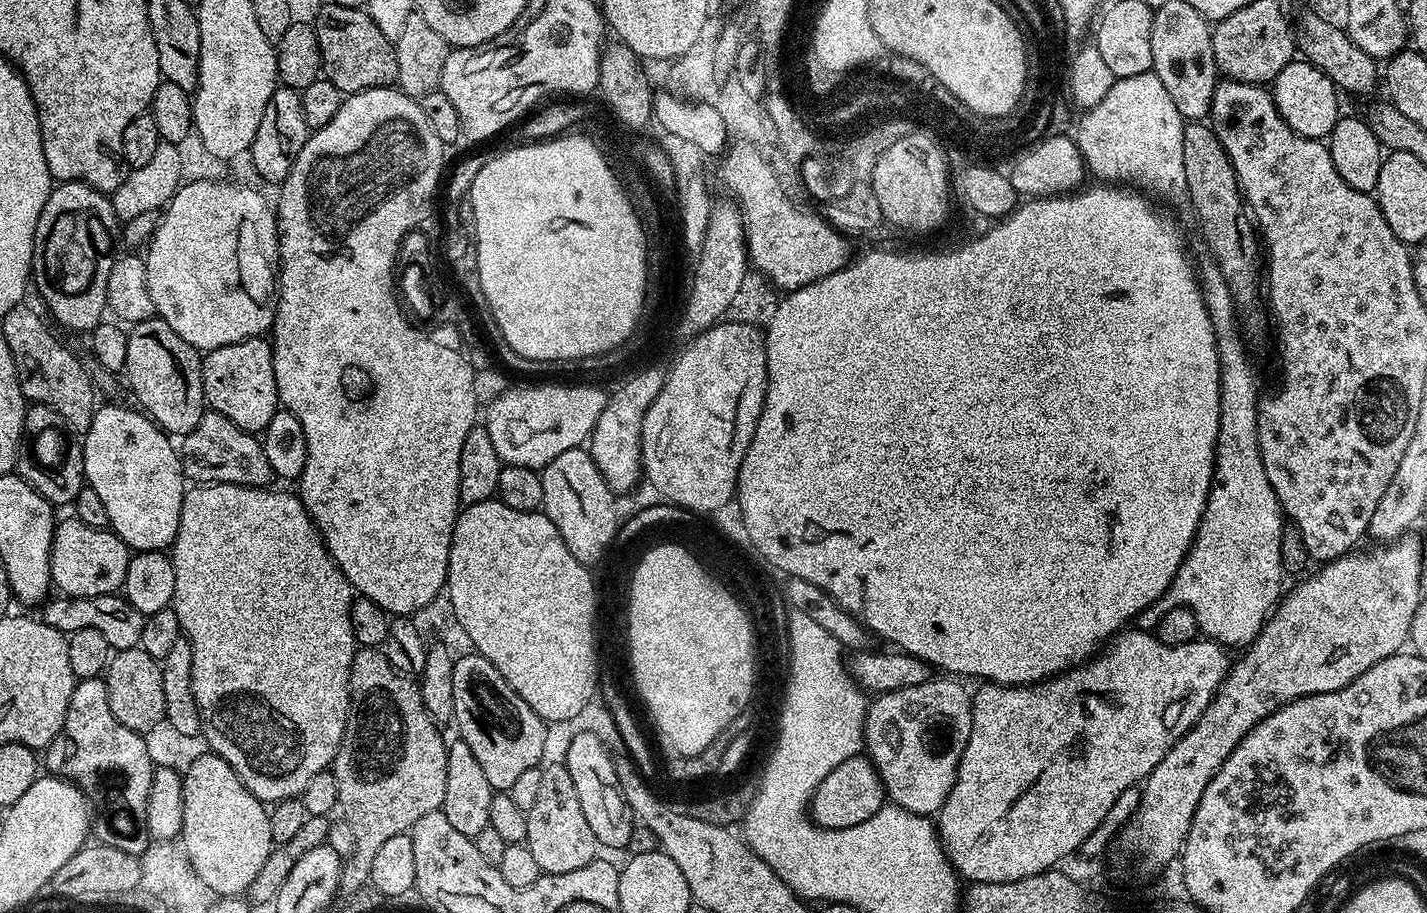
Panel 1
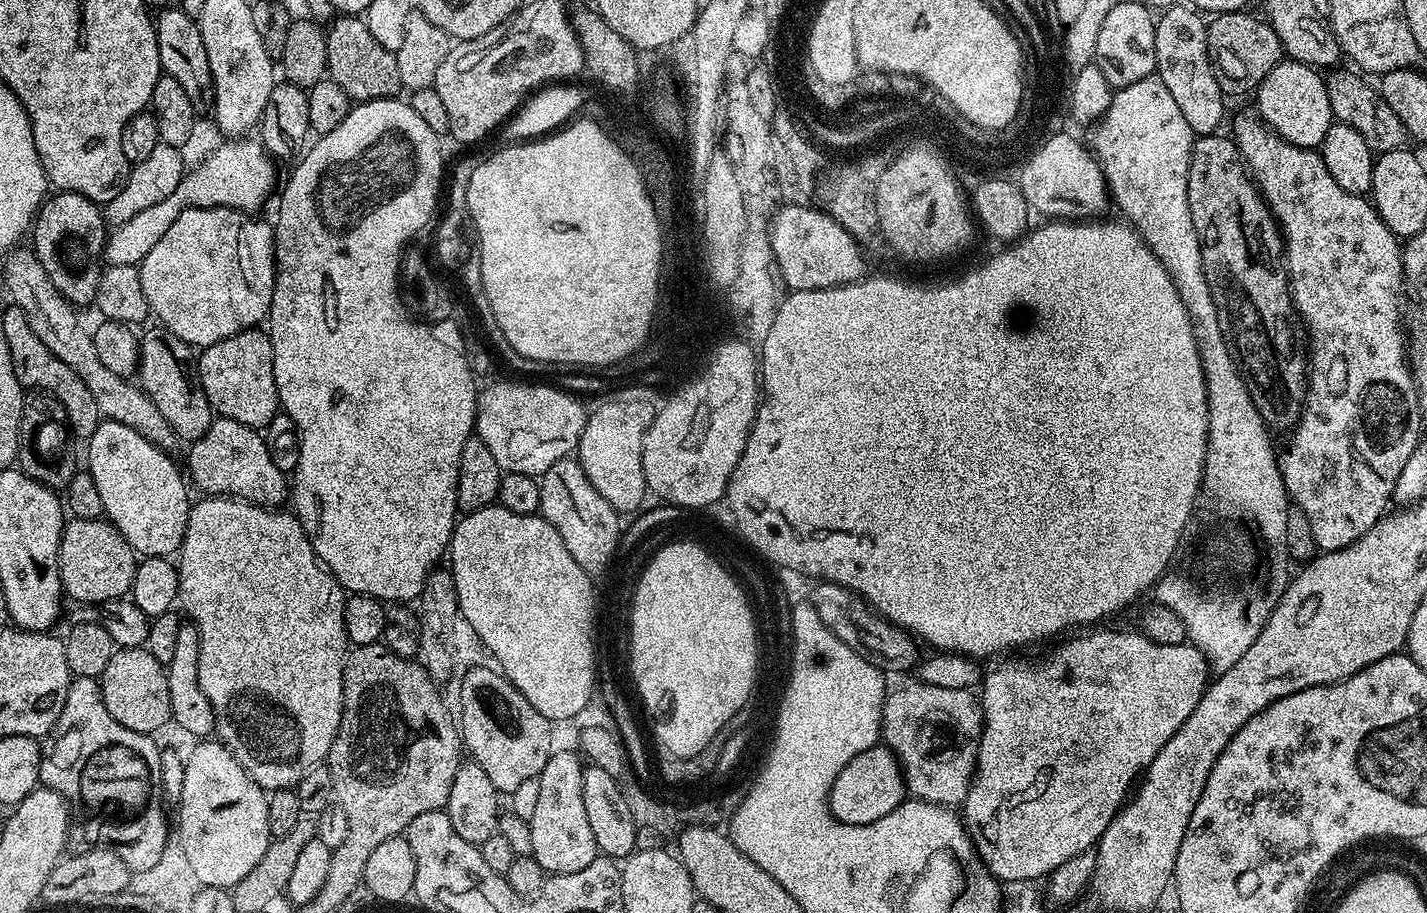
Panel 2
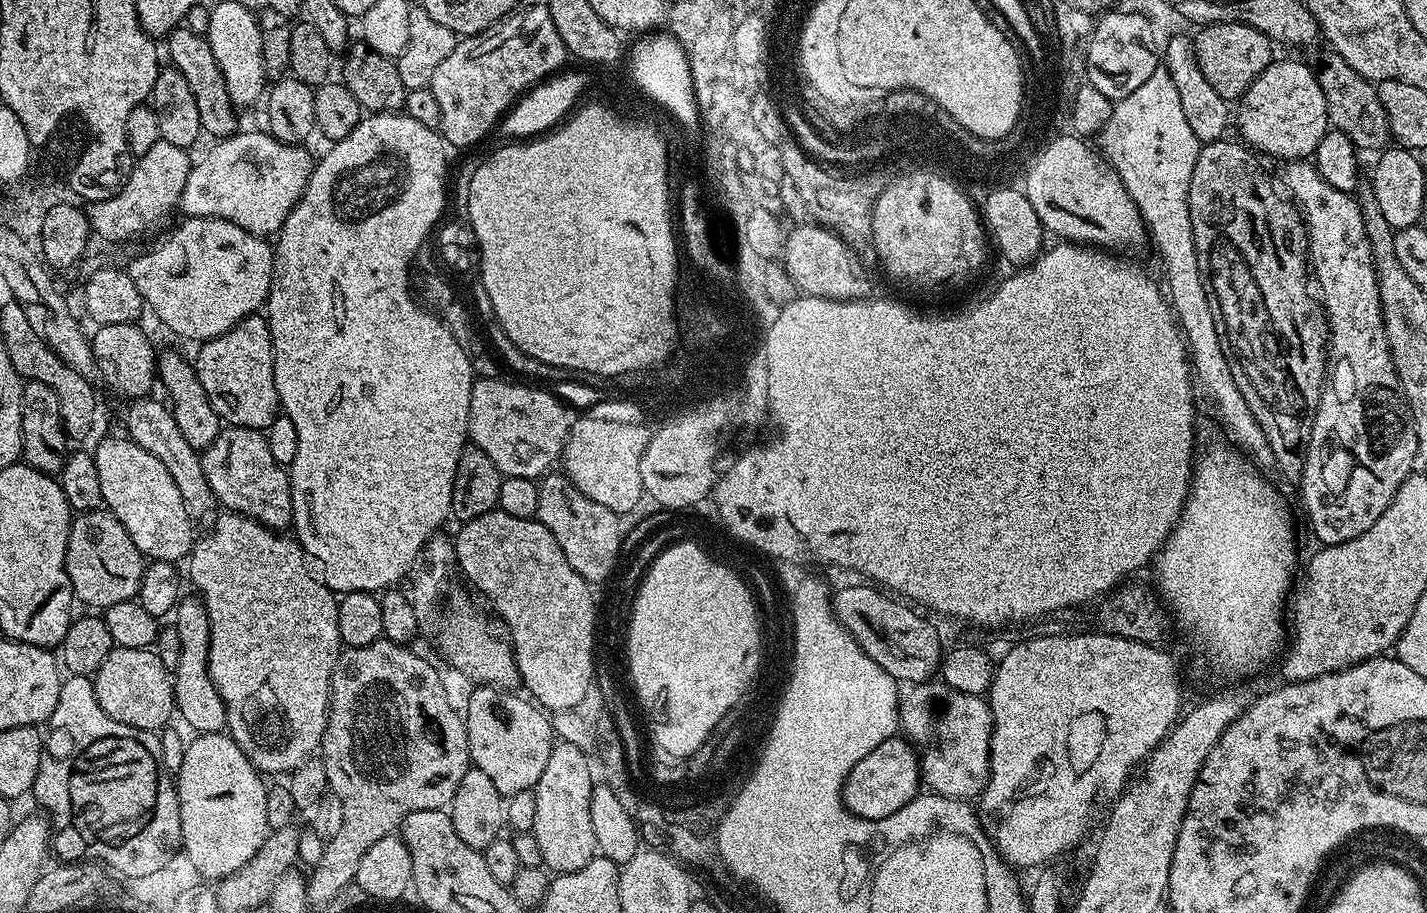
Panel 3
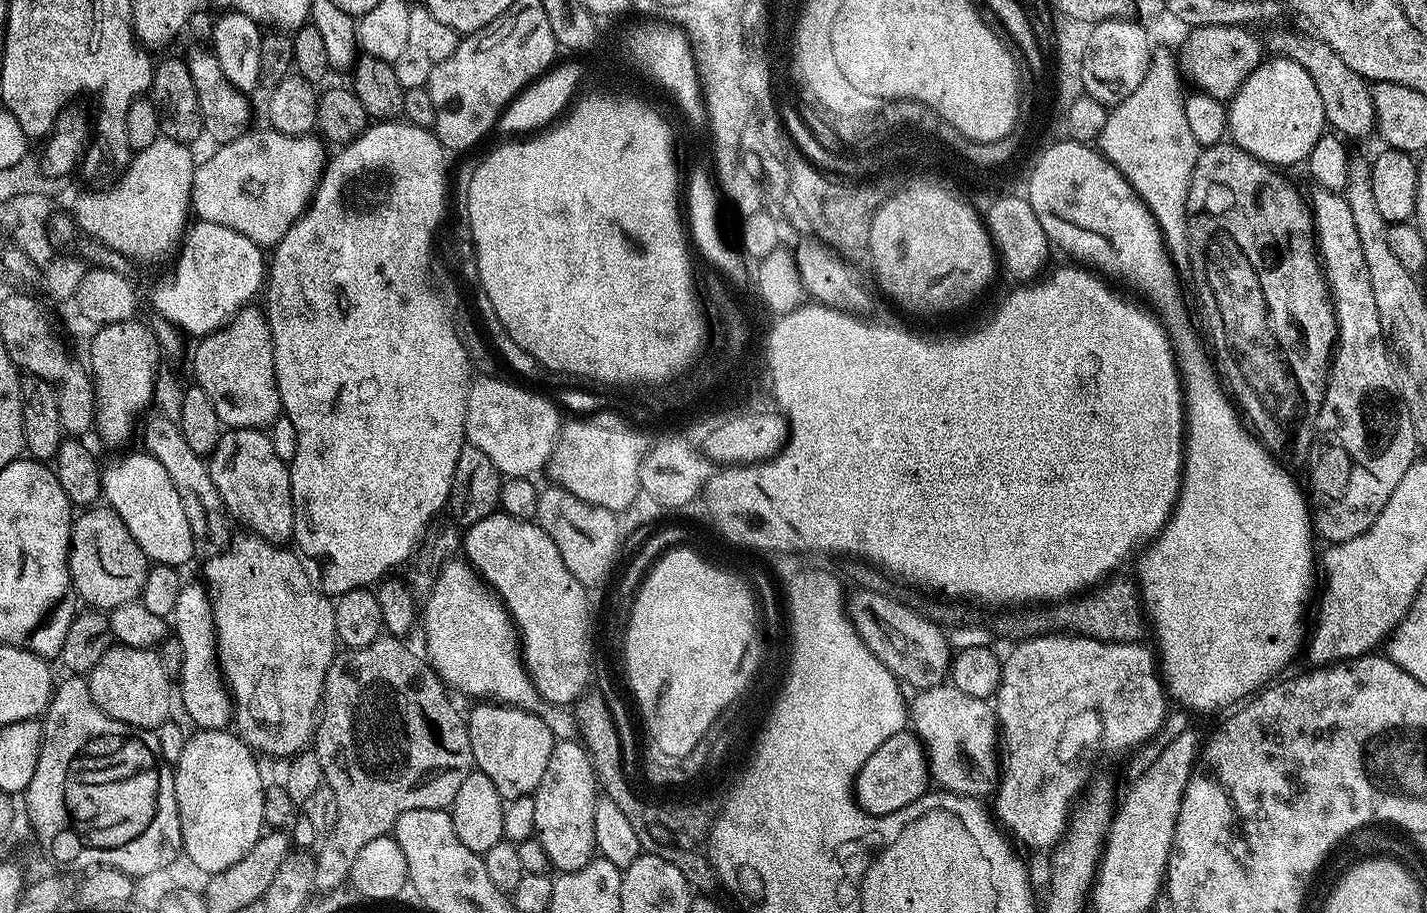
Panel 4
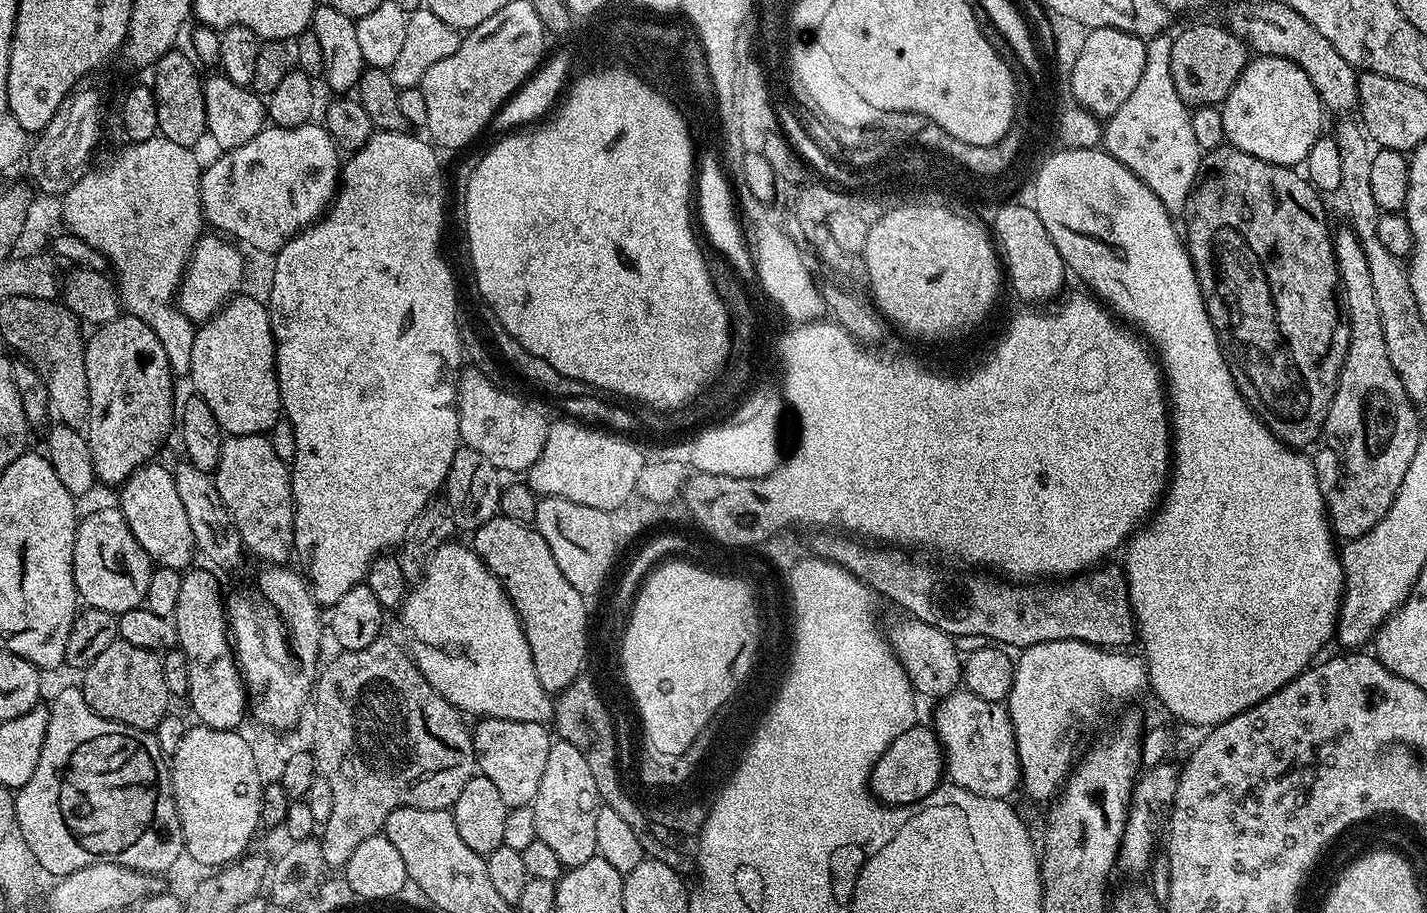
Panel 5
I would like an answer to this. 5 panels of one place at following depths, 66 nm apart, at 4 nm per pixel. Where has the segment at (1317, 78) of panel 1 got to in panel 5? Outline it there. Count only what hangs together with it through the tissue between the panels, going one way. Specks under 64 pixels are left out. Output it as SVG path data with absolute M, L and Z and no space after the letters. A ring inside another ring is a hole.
M1261 56L1249 59L1240 70L1228 96L1222 105L1222 126L1227 143L1233 148L1242 150L1254 158L1262 158L1271 164L1285 166L1300 166L1308 159L1314 142L1322 135L1320 123L1326 115L1320 102L1320 95L1316 88L1306 78L1306 74L1297 64L1286 58L1277 56Z

